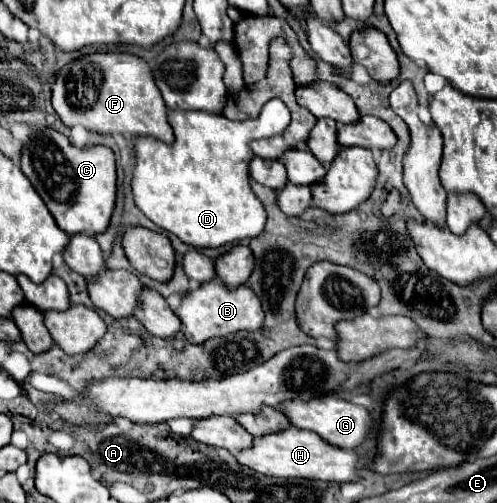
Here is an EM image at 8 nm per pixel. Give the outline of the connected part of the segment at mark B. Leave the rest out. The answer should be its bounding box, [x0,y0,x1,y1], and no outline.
[175,278,263,344]

